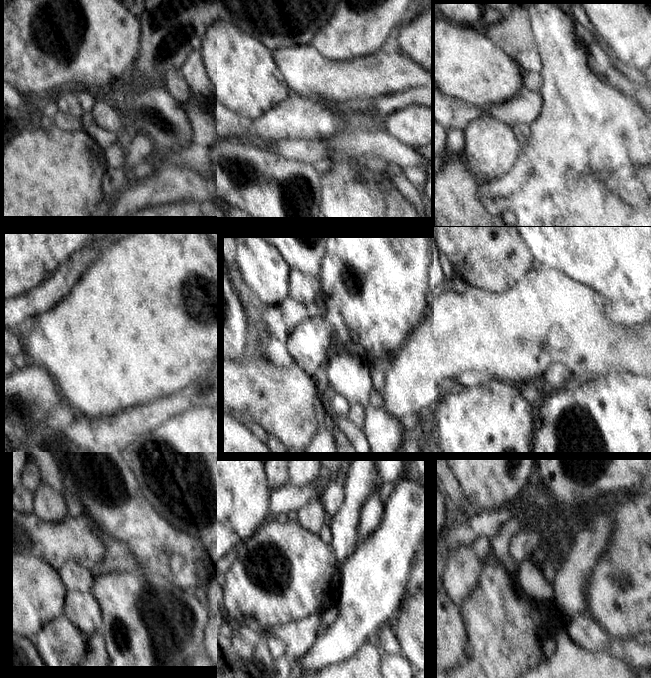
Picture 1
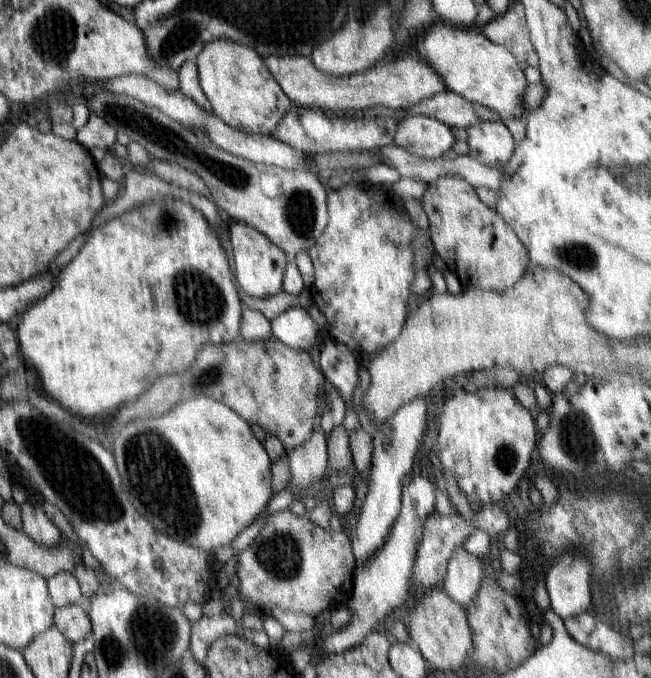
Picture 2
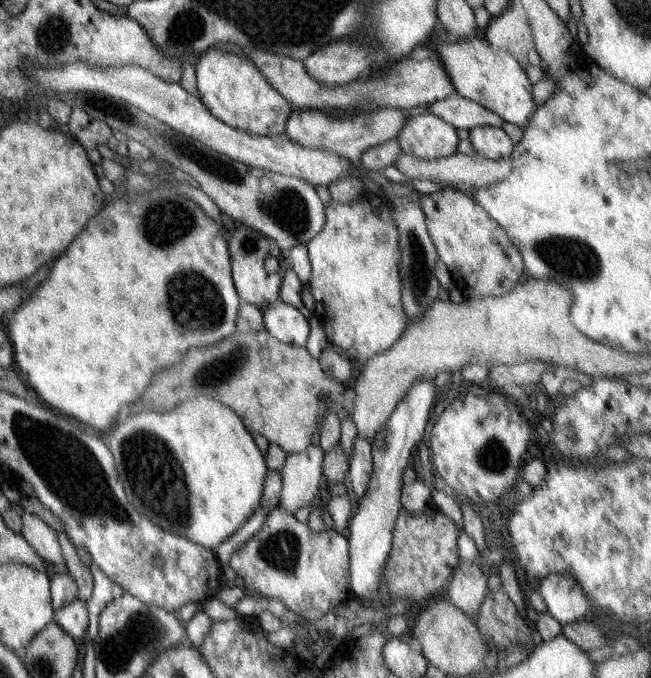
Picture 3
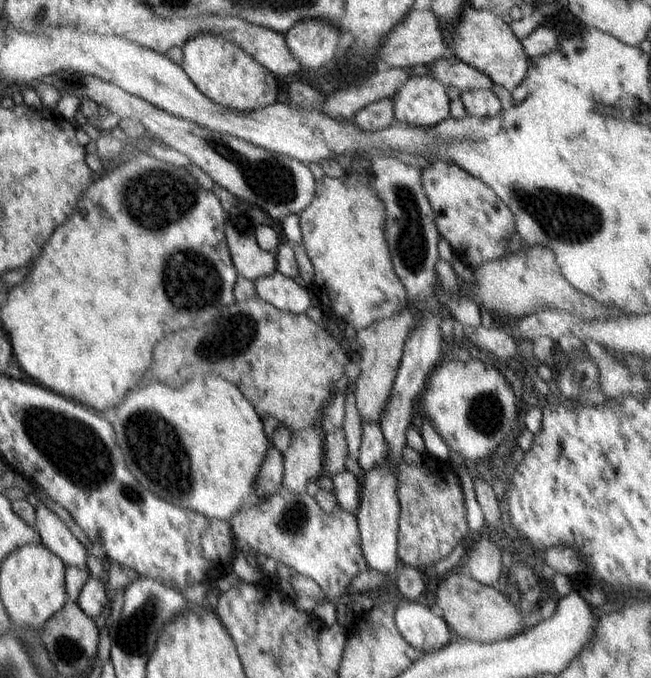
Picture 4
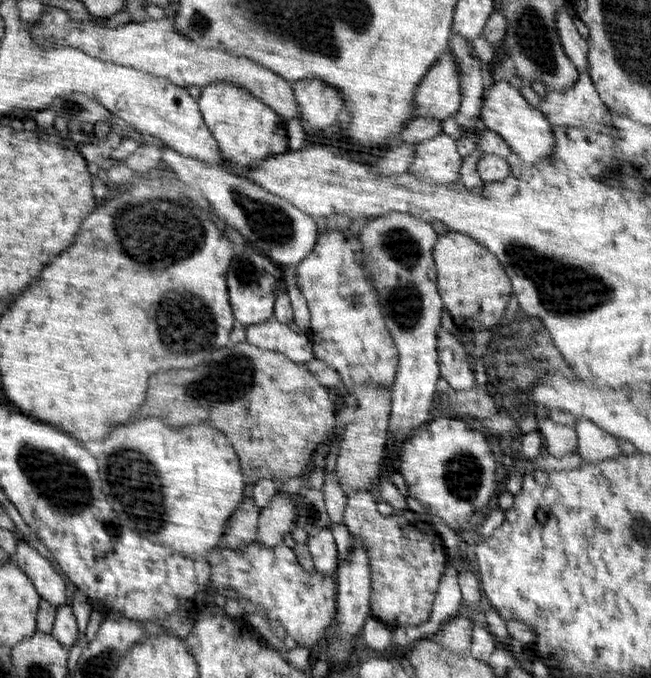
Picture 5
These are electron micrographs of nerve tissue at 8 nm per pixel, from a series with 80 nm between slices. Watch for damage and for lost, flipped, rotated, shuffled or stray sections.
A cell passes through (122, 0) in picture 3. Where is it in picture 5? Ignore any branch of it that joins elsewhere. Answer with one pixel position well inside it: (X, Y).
(103, 2)

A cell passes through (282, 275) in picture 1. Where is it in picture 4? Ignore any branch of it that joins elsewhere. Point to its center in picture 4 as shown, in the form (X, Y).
(250, 262)

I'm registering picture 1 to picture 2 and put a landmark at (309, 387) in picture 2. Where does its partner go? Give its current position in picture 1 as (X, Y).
(315, 399)

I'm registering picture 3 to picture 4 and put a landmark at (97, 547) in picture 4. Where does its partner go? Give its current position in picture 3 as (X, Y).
(83, 565)

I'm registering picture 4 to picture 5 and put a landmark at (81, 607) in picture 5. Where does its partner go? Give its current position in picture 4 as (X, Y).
(106, 575)

